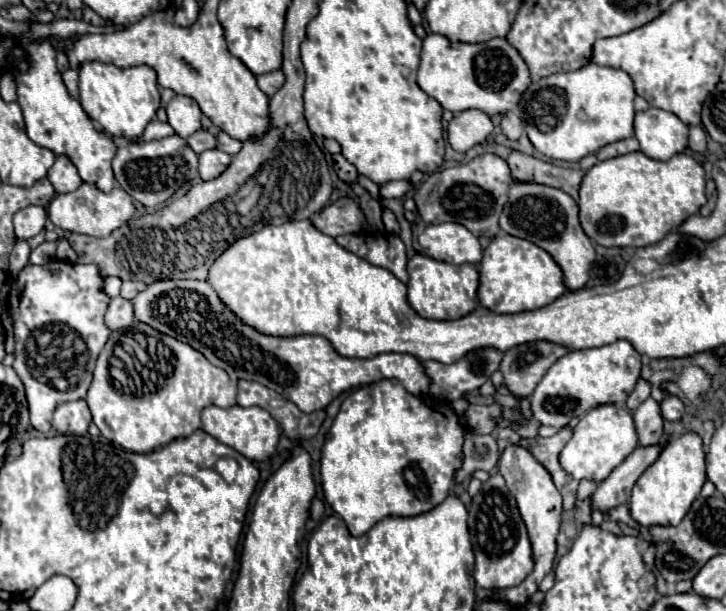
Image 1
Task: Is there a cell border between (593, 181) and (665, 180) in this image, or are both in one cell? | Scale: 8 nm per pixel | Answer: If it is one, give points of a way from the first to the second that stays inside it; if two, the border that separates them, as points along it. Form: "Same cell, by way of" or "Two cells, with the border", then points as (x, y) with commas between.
Same cell, by way of (606, 197), (658, 196)

